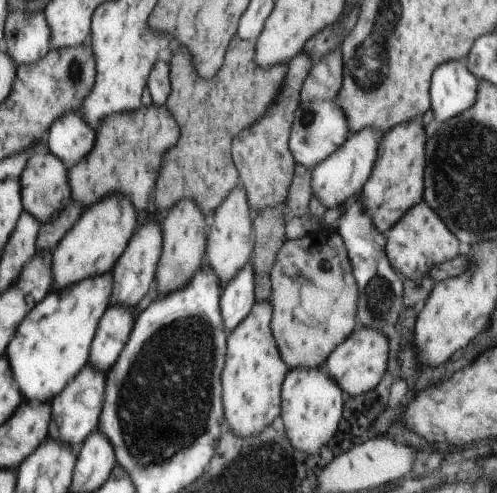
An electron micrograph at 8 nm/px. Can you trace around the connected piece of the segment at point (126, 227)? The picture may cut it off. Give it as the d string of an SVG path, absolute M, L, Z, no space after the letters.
M109 196L109 200L101 200L101 204L93 203L93 208L85 207L83 220L77 219L71 230L67 232L51 251L51 276L53 288L63 290L79 280L101 276L109 272L131 242L135 228L135 212L129 200L121 200L121 196Z

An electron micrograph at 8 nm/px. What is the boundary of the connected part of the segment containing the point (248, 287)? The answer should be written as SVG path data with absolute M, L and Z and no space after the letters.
M247 262L235 276L225 284L223 292L220 294L220 314L221 320L225 322L225 330L233 330L240 320L243 320L255 302L255 286L253 284L253 266Z

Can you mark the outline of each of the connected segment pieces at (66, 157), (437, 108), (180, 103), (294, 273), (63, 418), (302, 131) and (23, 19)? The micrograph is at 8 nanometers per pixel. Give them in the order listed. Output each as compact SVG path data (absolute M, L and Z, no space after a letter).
M79 111L61 116L61 122L49 128L46 148L49 153L61 160L65 166L71 168L77 164L85 154L91 150L93 144L93 132L87 124L81 122Z
M465 58L459 62L455 60L453 64L445 64L445 68L433 72L429 101L437 123L461 115L476 102L479 81L469 72L465 61Z
M233 40L229 52L225 52L225 68L217 72L219 76L201 80L193 72L189 56L181 52L181 48L173 48L169 58L171 92L164 106L177 122L181 122L181 142L177 148L169 148L169 156L165 156L165 164L161 164L161 176L157 176L153 192L153 204L157 210L171 210L180 200L193 200L207 216L220 206L239 183L240 174L232 161L232 139L244 127L253 124L255 118L277 99L287 75L287 65L288 62L281 62L261 68L255 62L254 42Z
M317 230L317 234L323 234L323 236L284 242L269 273L272 292L268 300L272 305L273 340L276 341L276 346L280 350L281 360L289 366L289 370L323 366L331 352L343 343L355 328L360 292L353 278L347 249L343 246L341 238L335 234L335 230Z
M86 365L79 372L79 376L76 375L75 378L49 400L52 409L52 422L48 426L48 432L49 438L53 438L55 442L69 444L69 446L77 449L85 440L85 437L97 428L97 420L99 420L99 414L101 414L101 408L103 408L105 374L103 372L99 374L95 368Z
M335 99L301 102L293 119L291 138L289 139L289 148L295 158L295 163L312 169L321 160L325 160L327 156L333 154L349 135L347 124L345 124L347 119L345 112L341 112L341 106L335 104Z
M43 10L9 12L2 47L19 69L41 60L51 48L52 34Z

